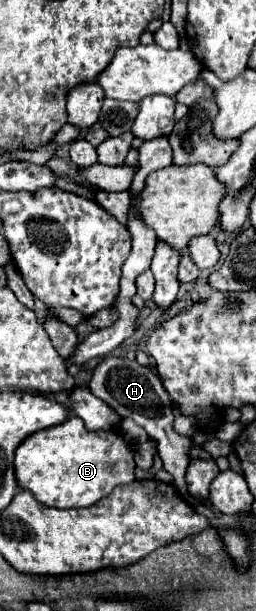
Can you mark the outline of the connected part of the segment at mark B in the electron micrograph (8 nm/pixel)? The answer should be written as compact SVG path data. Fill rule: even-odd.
M78 416L66 418L62 424L44 428L28 436L16 450L16 478L20 488L28 488L38 502L54 508L86 508L96 504L100 498L108 496L118 484L134 482L134 452L136 446L126 442L118 432L90 432Z

